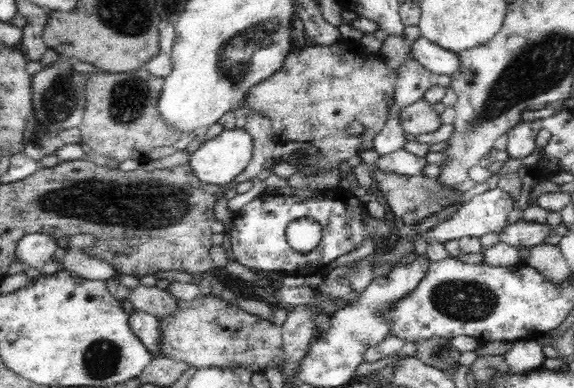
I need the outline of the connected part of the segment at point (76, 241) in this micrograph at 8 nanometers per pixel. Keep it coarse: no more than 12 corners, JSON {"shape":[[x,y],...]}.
{"shape":[[93,235],[72,236],[63,268],[83,279],[116,277],[113,266],[84,251]]}

